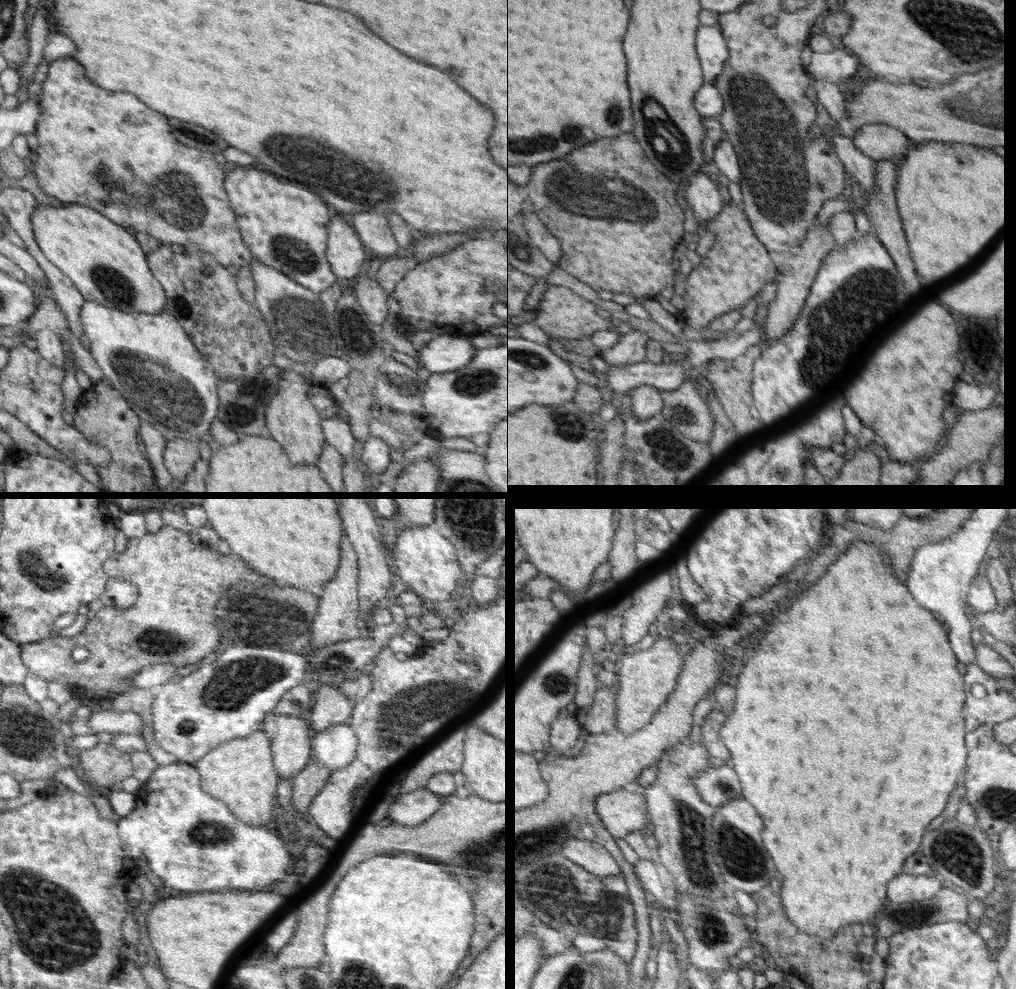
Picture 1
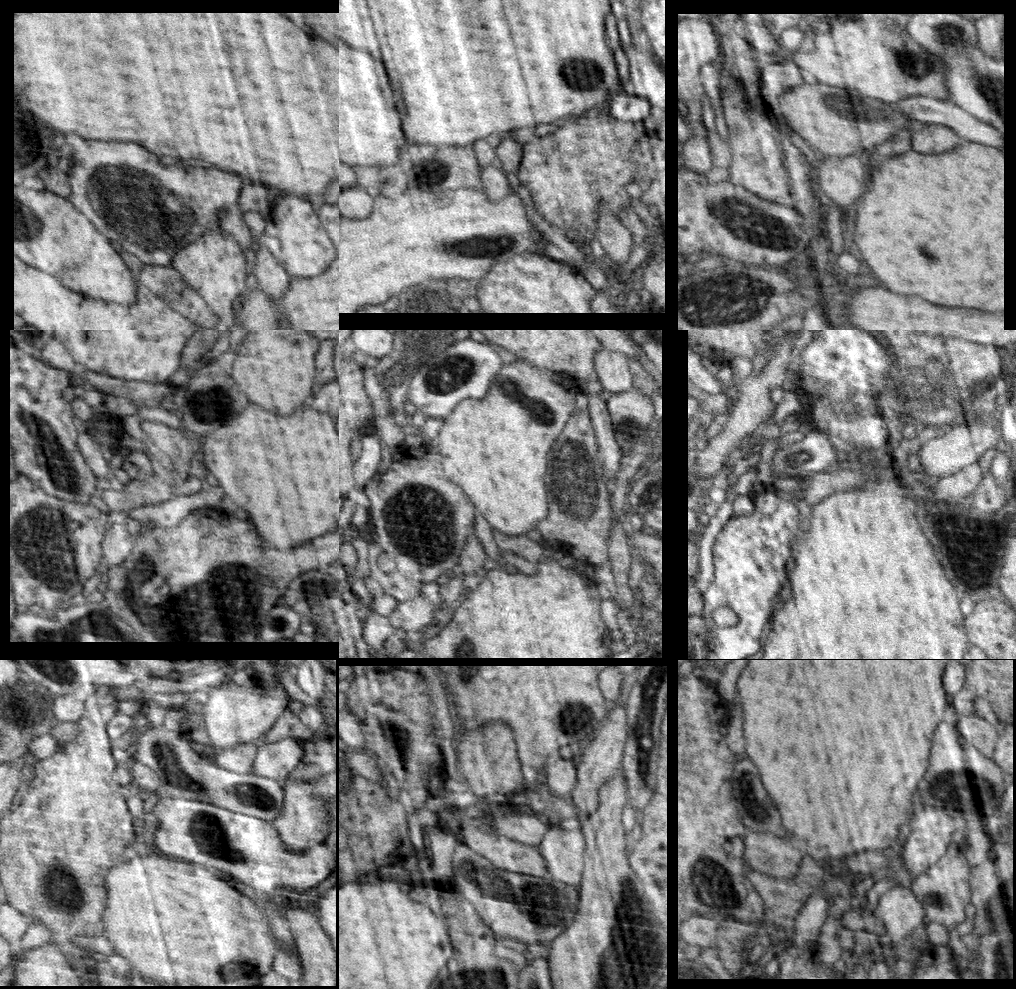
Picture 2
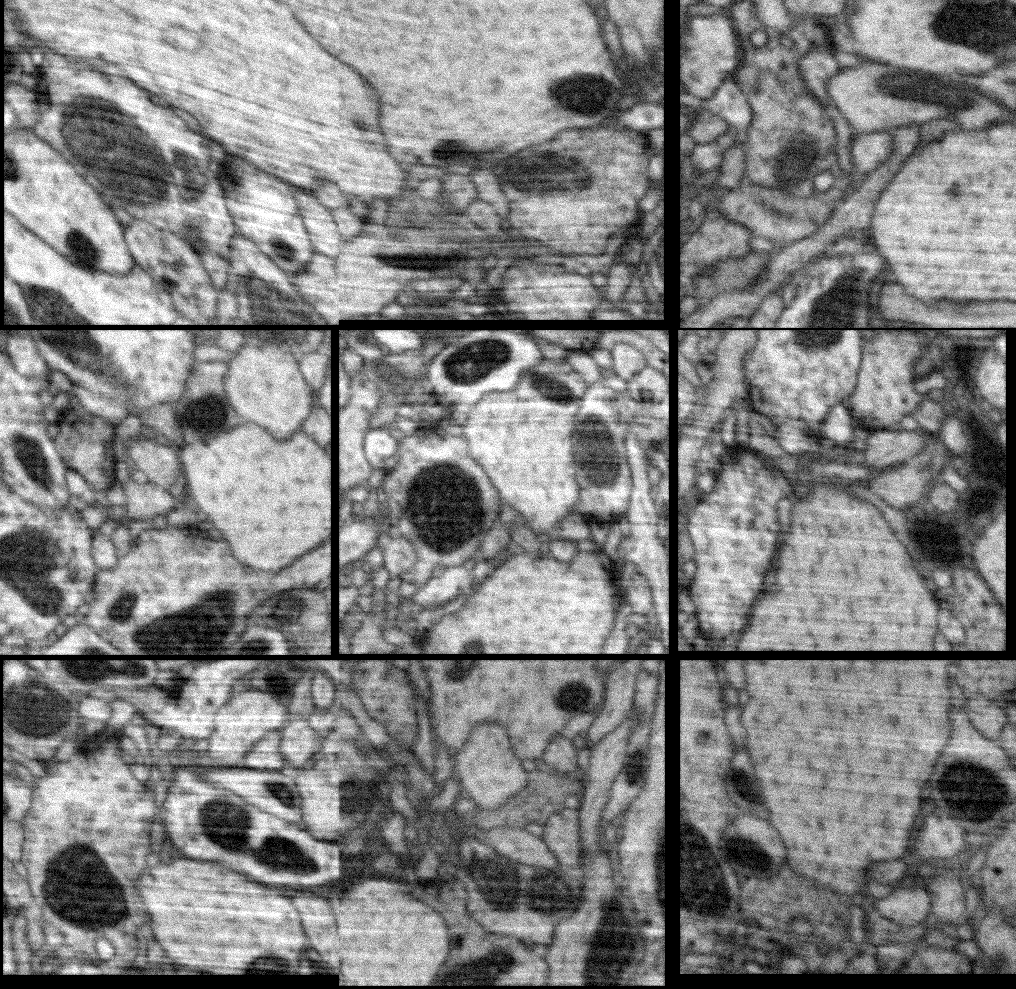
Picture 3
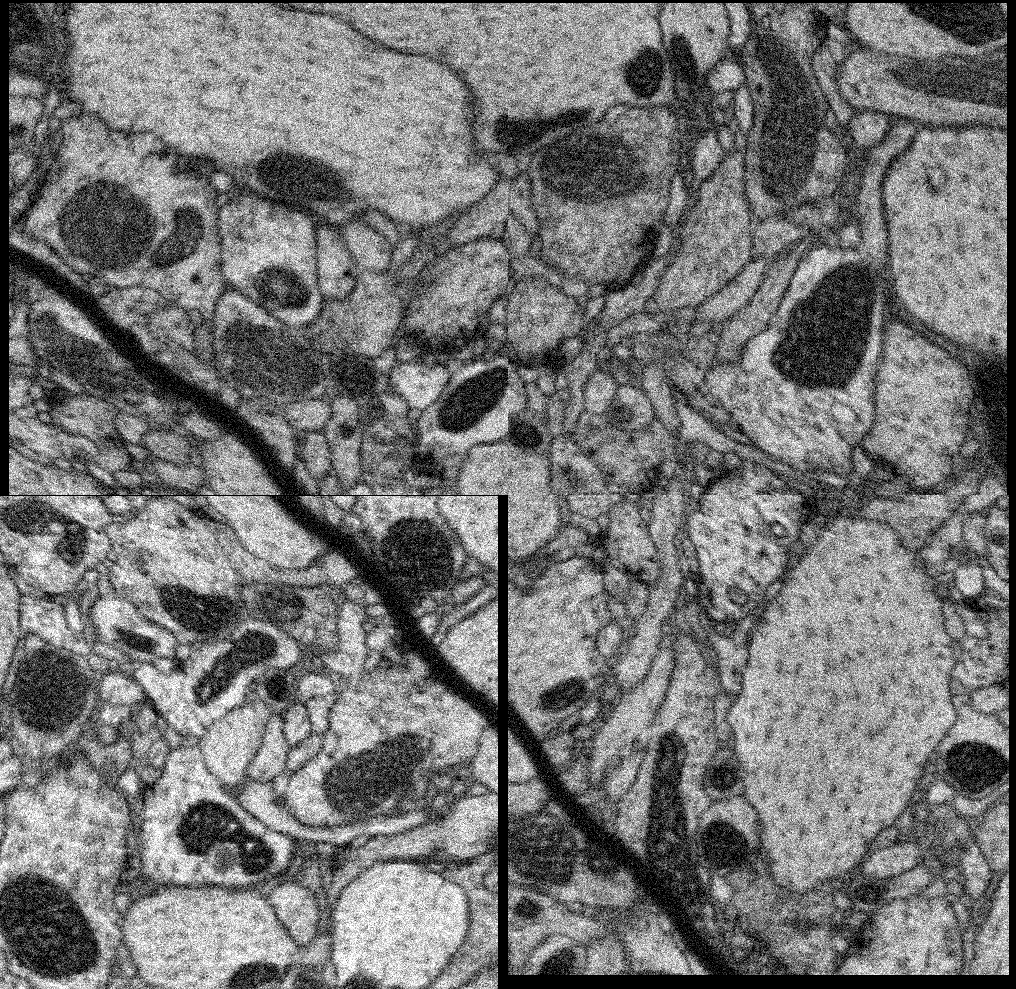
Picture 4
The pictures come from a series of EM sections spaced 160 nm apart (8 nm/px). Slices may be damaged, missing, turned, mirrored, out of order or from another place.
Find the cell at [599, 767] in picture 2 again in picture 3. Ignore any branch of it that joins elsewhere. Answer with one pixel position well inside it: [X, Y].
[620, 702]

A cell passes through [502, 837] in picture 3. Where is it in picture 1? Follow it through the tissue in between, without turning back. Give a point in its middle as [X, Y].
[593, 857]

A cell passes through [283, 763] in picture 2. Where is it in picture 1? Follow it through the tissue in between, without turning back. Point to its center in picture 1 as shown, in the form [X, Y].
[330, 709]

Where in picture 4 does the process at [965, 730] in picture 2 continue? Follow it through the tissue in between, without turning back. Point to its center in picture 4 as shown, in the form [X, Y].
[992, 700]

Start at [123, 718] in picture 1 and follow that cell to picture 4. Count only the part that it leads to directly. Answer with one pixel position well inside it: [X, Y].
[114, 686]

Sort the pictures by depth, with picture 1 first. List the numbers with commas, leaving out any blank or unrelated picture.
1, 4, 3, 2

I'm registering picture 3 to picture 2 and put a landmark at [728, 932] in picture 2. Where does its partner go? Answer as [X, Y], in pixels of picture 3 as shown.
[719, 928]

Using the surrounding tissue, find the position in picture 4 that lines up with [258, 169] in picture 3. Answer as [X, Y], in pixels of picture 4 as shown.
[277, 200]

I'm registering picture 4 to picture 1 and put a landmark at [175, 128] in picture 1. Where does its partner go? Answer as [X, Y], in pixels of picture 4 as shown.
[186, 163]

